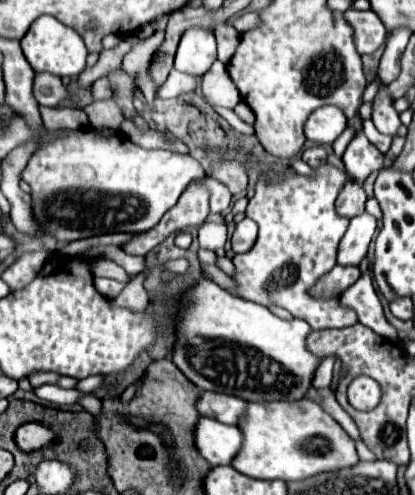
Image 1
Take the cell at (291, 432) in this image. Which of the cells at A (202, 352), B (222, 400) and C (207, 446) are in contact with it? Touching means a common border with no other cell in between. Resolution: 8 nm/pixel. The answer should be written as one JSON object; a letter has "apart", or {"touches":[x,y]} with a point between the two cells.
{"A":{"touches":[276,400]},"B":{"touches":[245,415]},"C":{"touches":[241,445]}}

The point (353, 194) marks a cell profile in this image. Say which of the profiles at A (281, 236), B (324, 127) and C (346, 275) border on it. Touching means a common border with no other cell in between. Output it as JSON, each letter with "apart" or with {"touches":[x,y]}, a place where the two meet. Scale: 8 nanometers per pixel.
{"A":{"touches":[335,201]},"B":"apart","C":"apart"}

